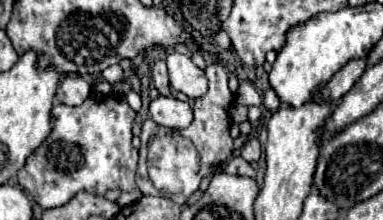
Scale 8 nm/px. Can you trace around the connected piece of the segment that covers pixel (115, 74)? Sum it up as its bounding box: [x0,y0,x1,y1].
[102,65,124,85]

